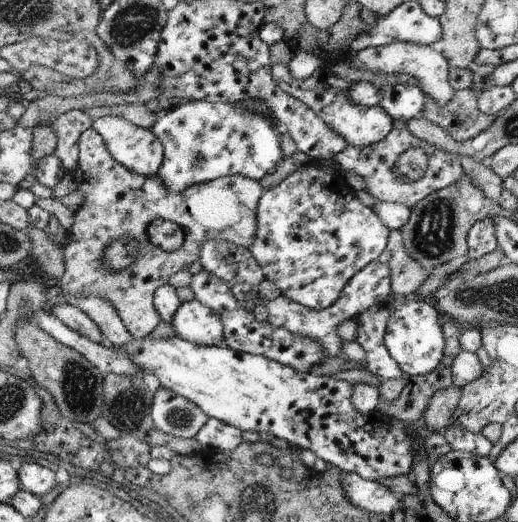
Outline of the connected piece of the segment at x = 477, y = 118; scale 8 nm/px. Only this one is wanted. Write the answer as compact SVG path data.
M471 88L457 90L444 107L427 98L423 117L445 128L454 141L465 142L486 131L497 117L481 113L476 101L477 94Z

